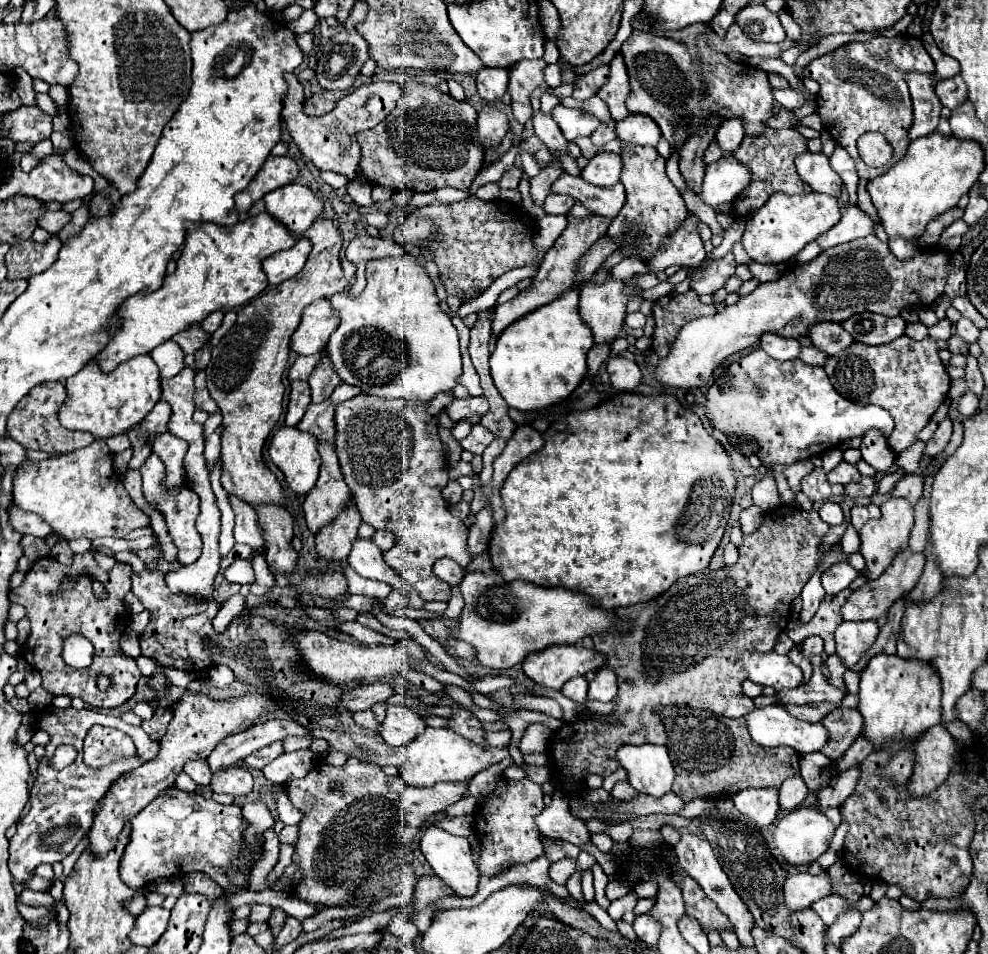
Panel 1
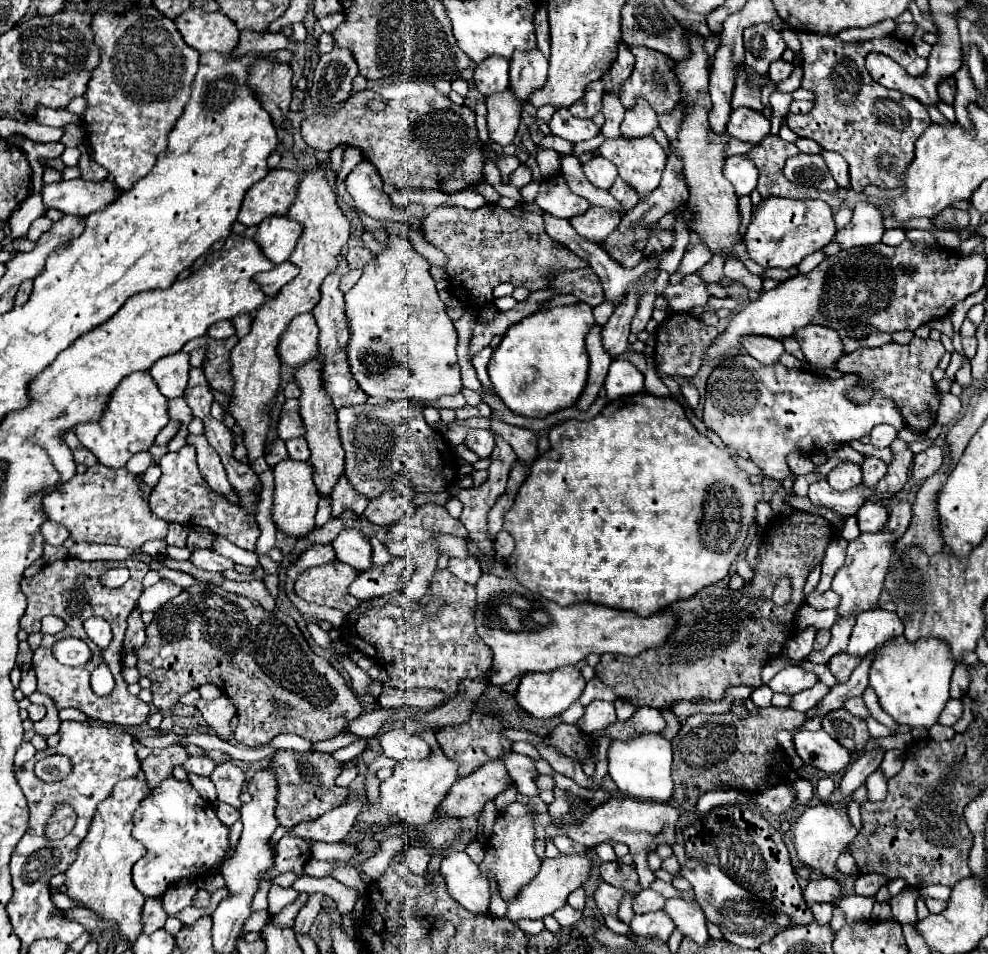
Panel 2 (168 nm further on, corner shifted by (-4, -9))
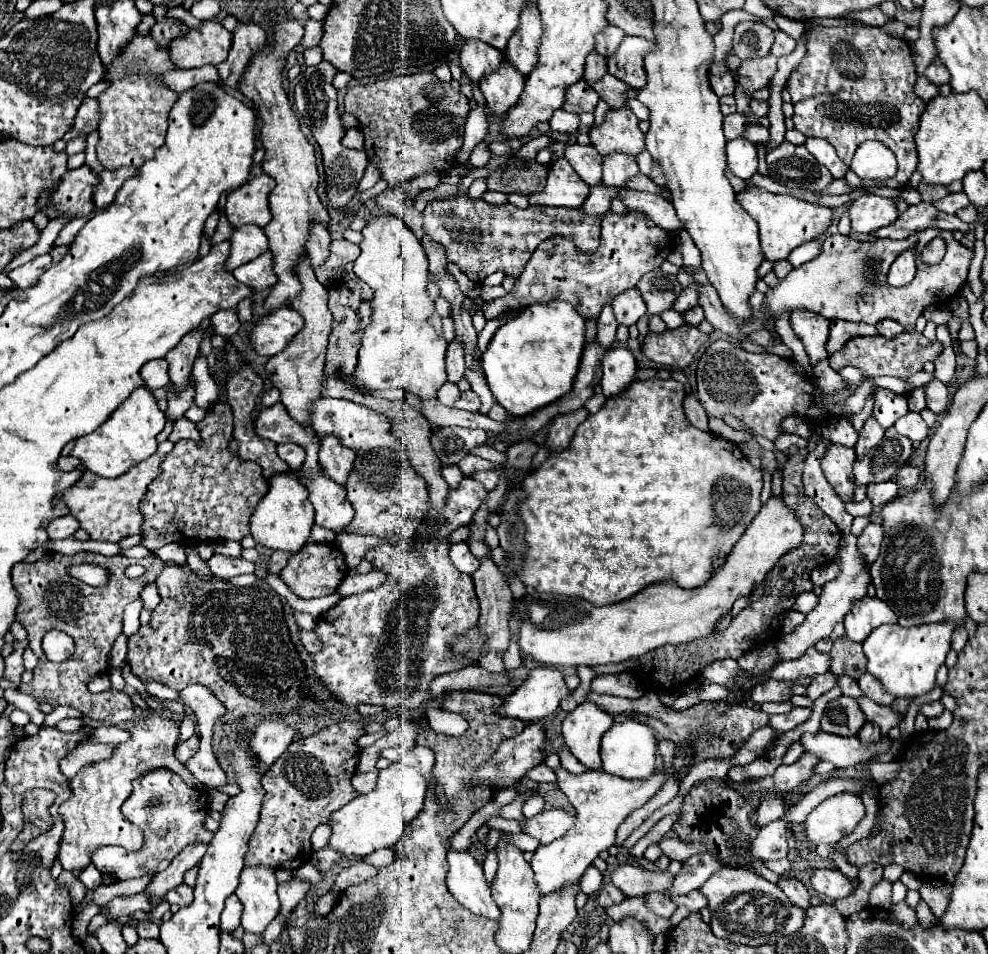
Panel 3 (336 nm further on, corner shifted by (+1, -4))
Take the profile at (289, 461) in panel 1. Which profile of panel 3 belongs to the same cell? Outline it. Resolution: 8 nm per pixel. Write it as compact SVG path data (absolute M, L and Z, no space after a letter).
M292 471L288 475L278 475L276 479L272 479L270 491L266 493L264 499L260 499L254 513L250 515L252 539L258 545L264 545L274 551L298 553L306 545L312 525L314 525L314 511L312 511L312 503L308 503L308 489L300 485L296 473Z

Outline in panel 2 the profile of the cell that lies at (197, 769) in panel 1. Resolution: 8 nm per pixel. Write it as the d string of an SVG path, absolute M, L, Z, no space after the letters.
M191 756L185 764L183 764L183 768L187 770L187 772L191 772L191 774L197 774L197 776L211 776L211 772L213 772L213 768L215 768L215 764L209 760L209 758L203 758L203 756Z

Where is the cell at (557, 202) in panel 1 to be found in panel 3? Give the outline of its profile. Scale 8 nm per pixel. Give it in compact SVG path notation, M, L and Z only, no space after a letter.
M562 157L550 163L548 183L540 195L530 195L530 205L538 207L582 207L590 187L576 175L572 165Z

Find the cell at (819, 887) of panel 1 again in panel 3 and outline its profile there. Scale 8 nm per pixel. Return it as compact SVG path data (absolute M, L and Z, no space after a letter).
M816 869L812 873L812 885L820 895L832 901L840 897L848 897L856 889L854 881L848 879L844 873L840 873L838 869Z

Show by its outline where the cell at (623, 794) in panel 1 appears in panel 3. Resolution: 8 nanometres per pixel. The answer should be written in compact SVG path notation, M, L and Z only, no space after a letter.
M564 747L559 753L561 766L567 771L573 774L581 774L587 771L586 767L582 765L575 757L570 753L567 747Z

